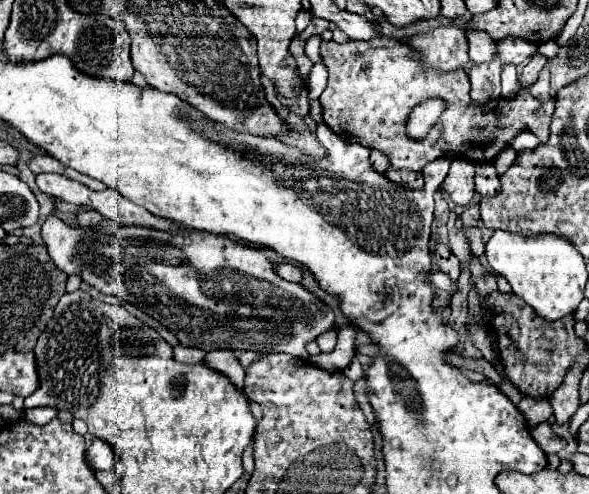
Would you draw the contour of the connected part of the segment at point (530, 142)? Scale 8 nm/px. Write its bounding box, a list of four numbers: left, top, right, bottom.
[512,132,538,152]

